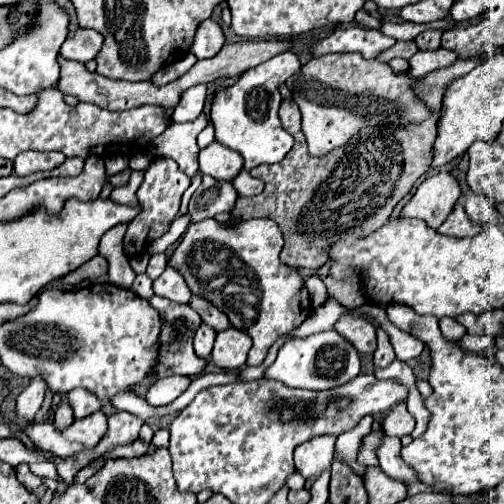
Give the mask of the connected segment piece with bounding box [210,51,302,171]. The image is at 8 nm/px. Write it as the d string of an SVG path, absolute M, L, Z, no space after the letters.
M286 51L276 57L272 57L266 63L260 63L258 67L252 67L244 71L238 81L230 87L220 87L214 93L212 107L210 107L210 119L216 129L216 141L222 143L228 149L238 151L244 157L244 169L252 169L260 163L280 163L286 153L292 149L292 137L284 131L278 109L282 103L280 85L286 83L288 77L300 71L300 59L296 53Z

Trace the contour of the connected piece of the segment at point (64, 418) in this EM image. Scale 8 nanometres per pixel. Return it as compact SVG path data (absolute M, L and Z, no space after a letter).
M62 403L62 405L56 409L56 413L54 413L54 427L56 427L58 431L64 431L68 425L72 425L72 421L74 421L74 417L72 417L70 405L68 405L68 403Z

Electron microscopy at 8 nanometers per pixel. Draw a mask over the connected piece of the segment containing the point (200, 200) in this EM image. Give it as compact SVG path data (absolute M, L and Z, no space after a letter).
M204 175L202 177L202 185L194 191L188 211L192 221L204 221L208 217L214 217L218 213L228 213L232 211L234 203L238 199L236 189L232 187L232 183L222 183L222 181L214 181L212 177Z

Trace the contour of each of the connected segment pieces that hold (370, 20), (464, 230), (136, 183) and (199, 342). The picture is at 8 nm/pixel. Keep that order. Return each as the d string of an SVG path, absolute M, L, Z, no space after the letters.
M360 9L355 15L356 23L364 25L364 27L372 27L372 29L380 29L380 21L376 17L372 17L366 9Z
M458 203L454 207L454 213L448 215L448 219L438 227L438 233L444 233L444 235L450 235L450 237L472 237L472 235L478 235L482 231L490 229L490 223L486 227L474 223L472 219L468 219L462 203Z
M132 171L128 183L124 187L114 188L110 198L131 207L137 206L136 192L142 181L144 181L144 171Z
M202 323L200 329L196 331L196 337L194 337L196 355L202 357L202 359L210 359L210 353L212 353L212 347L214 347L214 339L216 339L216 331Z

